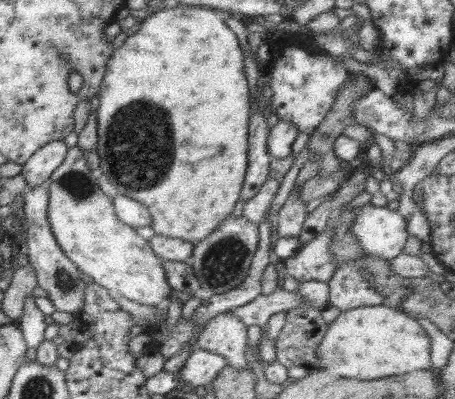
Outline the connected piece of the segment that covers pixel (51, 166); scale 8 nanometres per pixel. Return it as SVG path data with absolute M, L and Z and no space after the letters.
M63 140L51 141L25 161L20 174L25 178L28 189L46 184L67 153L68 148Z

